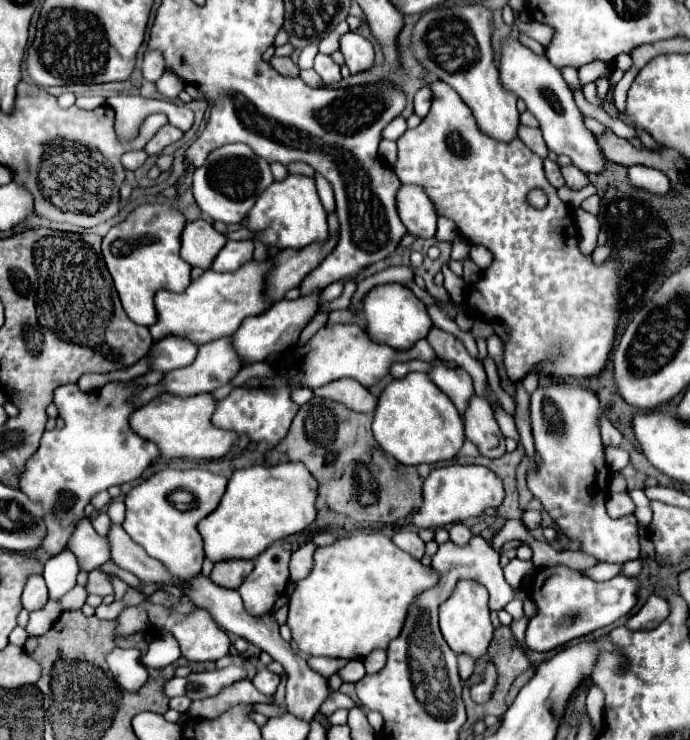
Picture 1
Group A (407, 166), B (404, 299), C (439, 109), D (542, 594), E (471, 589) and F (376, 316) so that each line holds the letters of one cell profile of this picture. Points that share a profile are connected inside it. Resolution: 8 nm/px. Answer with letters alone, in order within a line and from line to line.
A C
B F
D
E

